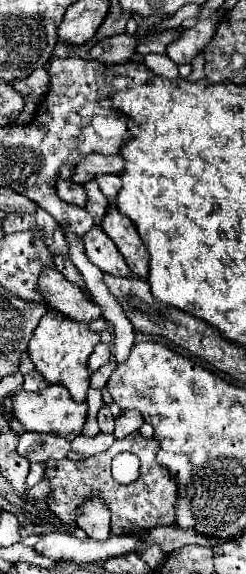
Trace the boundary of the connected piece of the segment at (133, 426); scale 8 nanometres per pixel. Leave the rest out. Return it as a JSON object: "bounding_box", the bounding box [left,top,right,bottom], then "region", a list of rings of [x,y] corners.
{"bounding_box":[114,411,144,437],"region":[[[122,411],[120,417],[116,417],[116,429],[114,437],[124,437],[130,433],[136,433],[144,423],[144,417],[138,411]]]}

